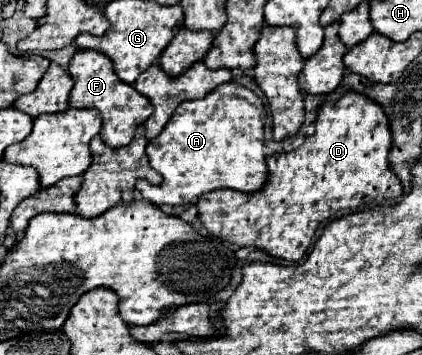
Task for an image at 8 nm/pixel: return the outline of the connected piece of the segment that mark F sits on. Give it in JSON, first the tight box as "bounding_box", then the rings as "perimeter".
{"bounding_box":[69,51,153,147],"perimeter":[[[77,51],[69,63],[69,75],[73,77],[73,83],[75,83],[71,89],[69,105],[71,107],[93,107],[101,113],[103,127],[101,127],[99,135],[105,145],[109,145],[109,147],[129,145],[129,141],[133,139],[135,127],[145,123],[149,113],[153,113],[149,99],[145,95],[137,93],[137,89],[133,89],[133,85],[123,83],[115,75],[113,63],[97,51]]]}

